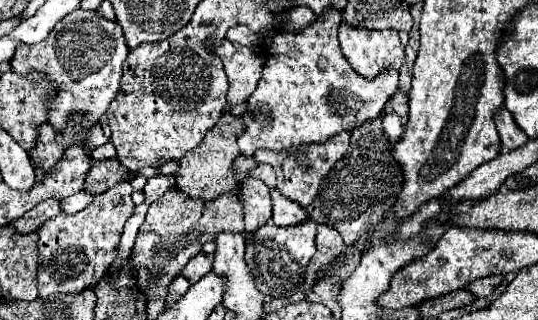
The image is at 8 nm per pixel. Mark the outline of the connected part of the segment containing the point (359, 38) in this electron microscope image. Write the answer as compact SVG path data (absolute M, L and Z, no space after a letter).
M341 21L339 43L351 67L365 77L375 77L387 67L399 69L405 59L405 47L399 43L397 31L391 29L371 31Z

